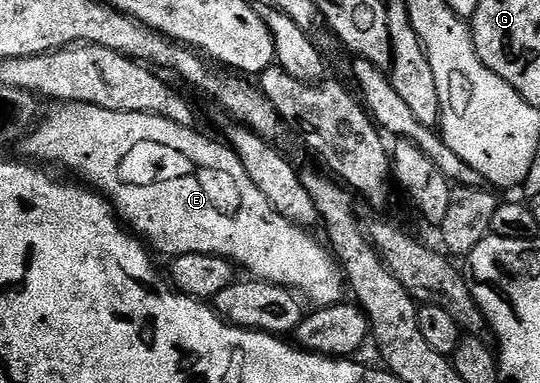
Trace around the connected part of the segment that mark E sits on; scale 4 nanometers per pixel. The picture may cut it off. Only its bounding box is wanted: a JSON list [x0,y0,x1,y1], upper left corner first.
[24,103,347,307]

